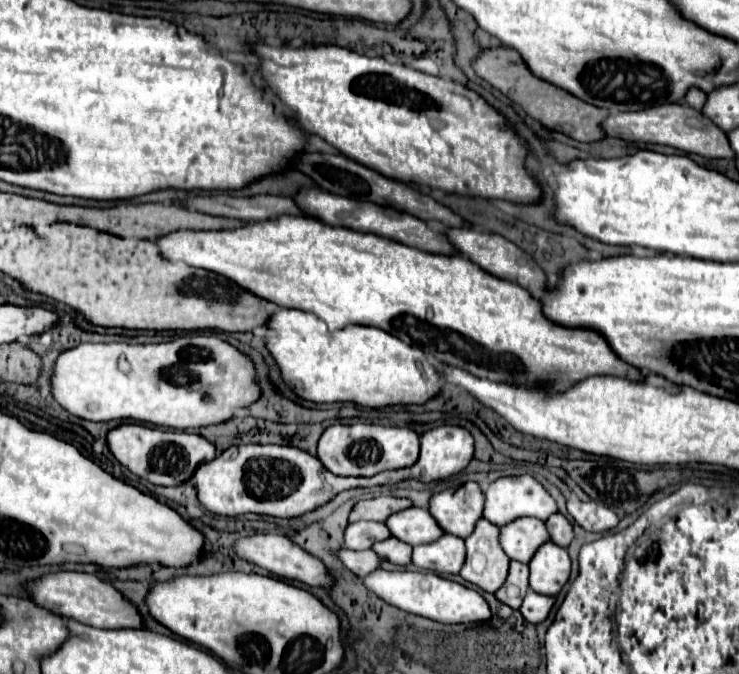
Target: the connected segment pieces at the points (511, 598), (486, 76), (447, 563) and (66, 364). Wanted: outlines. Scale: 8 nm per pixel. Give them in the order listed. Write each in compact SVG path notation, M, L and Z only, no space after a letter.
M511 562L505 586L501 586L499 592L495 592L497 600L501 600L503 604L517 610L527 592L529 592L529 566Z
M491 48L491 50L483 50L481 56L473 62L475 72L479 74L479 78L483 78L485 82L489 82L491 86L495 86L497 90L501 90L505 96L509 96L513 102L521 104L521 108L535 120L539 120L541 124L545 124L551 130L563 132L567 136L571 136L573 140L579 142L597 142L605 138L603 132L603 122L611 112L605 108L597 108L591 104L581 102L577 96L537 78L527 64L523 62L523 58L509 48Z
M445 534L439 540L413 548L413 564L423 570L435 570L439 574L459 574L465 562L465 544L453 534Z
M213 334L145 346L79 344L57 358L51 384L55 400L79 418L137 420L175 430L227 422L237 408L249 408L261 398L251 358Z

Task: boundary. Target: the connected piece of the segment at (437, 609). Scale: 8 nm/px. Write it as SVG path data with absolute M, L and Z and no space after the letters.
M373 572L369 578L363 578L365 586L375 592L385 602L411 612L423 618L431 618L441 624L469 624L469 622L485 622L491 618L489 604L485 598L471 588L465 588L459 582L441 578L433 572Z

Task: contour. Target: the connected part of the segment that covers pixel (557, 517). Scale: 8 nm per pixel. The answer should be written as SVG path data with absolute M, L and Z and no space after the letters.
M559 512L553 514L545 524L547 524L547 528L549 528L551 540L553 540L557 546L567 548L567 546L573 542L573 538L575 538L573 526L571 526L571 522L569 522L563 514L559 514Z

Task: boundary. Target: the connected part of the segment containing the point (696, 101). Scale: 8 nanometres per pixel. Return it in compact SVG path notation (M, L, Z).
M691 88L689 92L687 92L687 104L689 106L693 106L693 108L697 108L697 110L701 110L703 106L705 106L705 100L707 100L707 96L701 92L701 90L697 90L697 88Z

